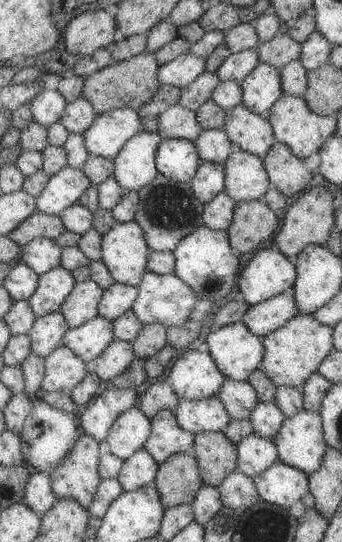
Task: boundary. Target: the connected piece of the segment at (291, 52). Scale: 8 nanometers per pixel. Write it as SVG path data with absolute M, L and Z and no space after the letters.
M276 33L270 40L259 43L256 54L260 63L280 68L300 56L300 44L294 42L287 33Z

